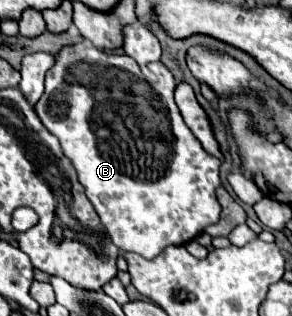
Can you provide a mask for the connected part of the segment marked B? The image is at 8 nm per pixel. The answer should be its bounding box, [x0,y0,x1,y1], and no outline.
[35,44,221,258]

